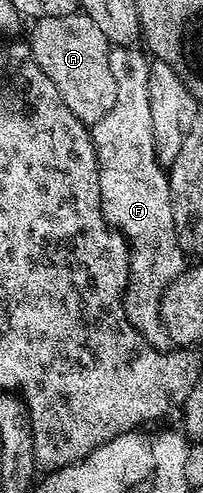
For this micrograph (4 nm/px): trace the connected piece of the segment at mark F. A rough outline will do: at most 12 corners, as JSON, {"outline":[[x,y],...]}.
{"outline":[[116,58],[91,129],[101,211],[129,242],[125,318],[171,342],[161,296],[187,267],[157,160],[150,62]]}

